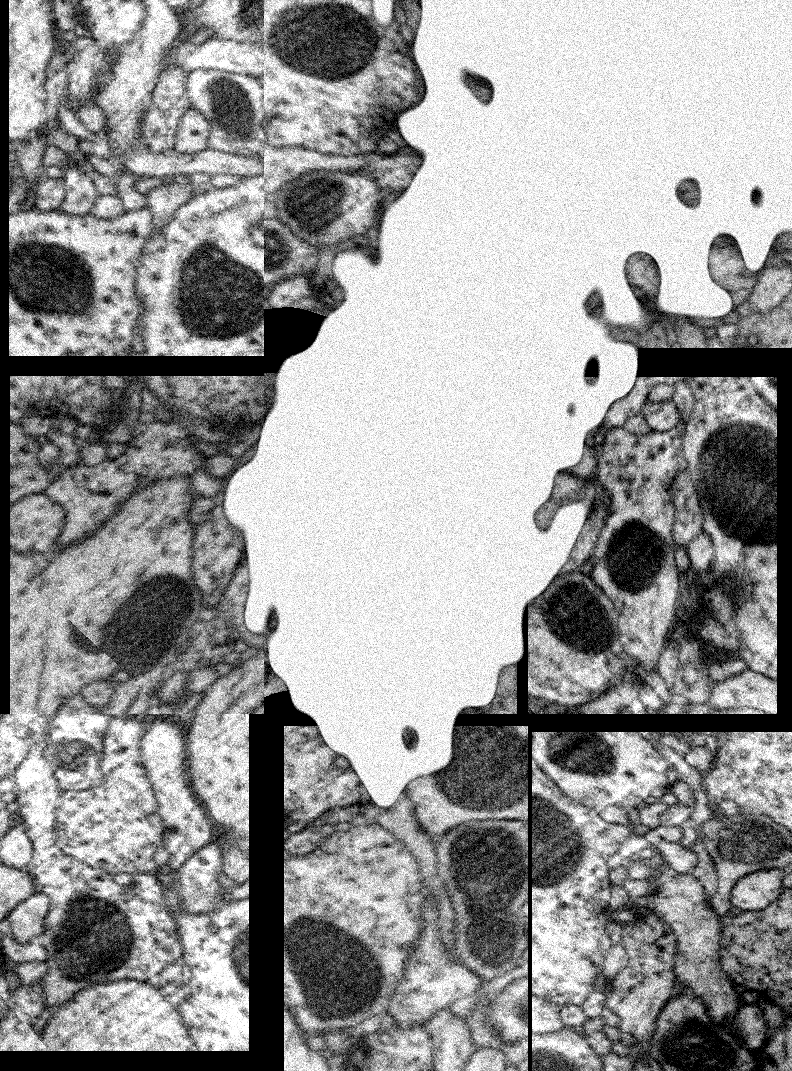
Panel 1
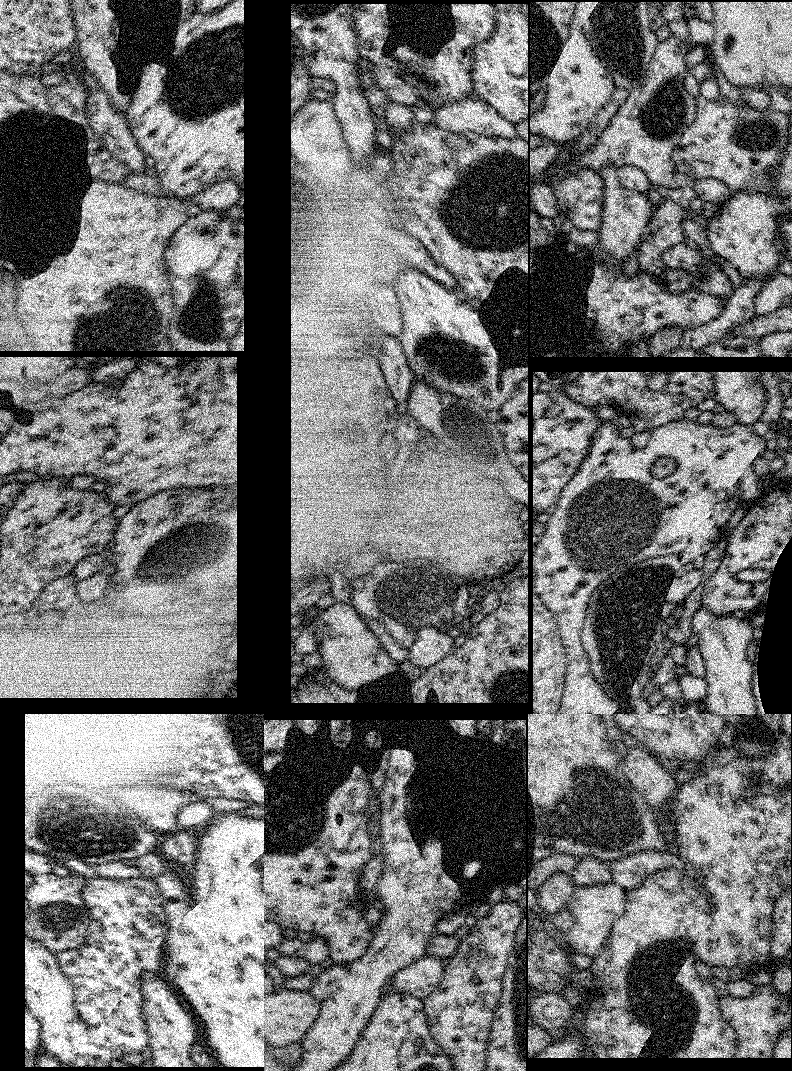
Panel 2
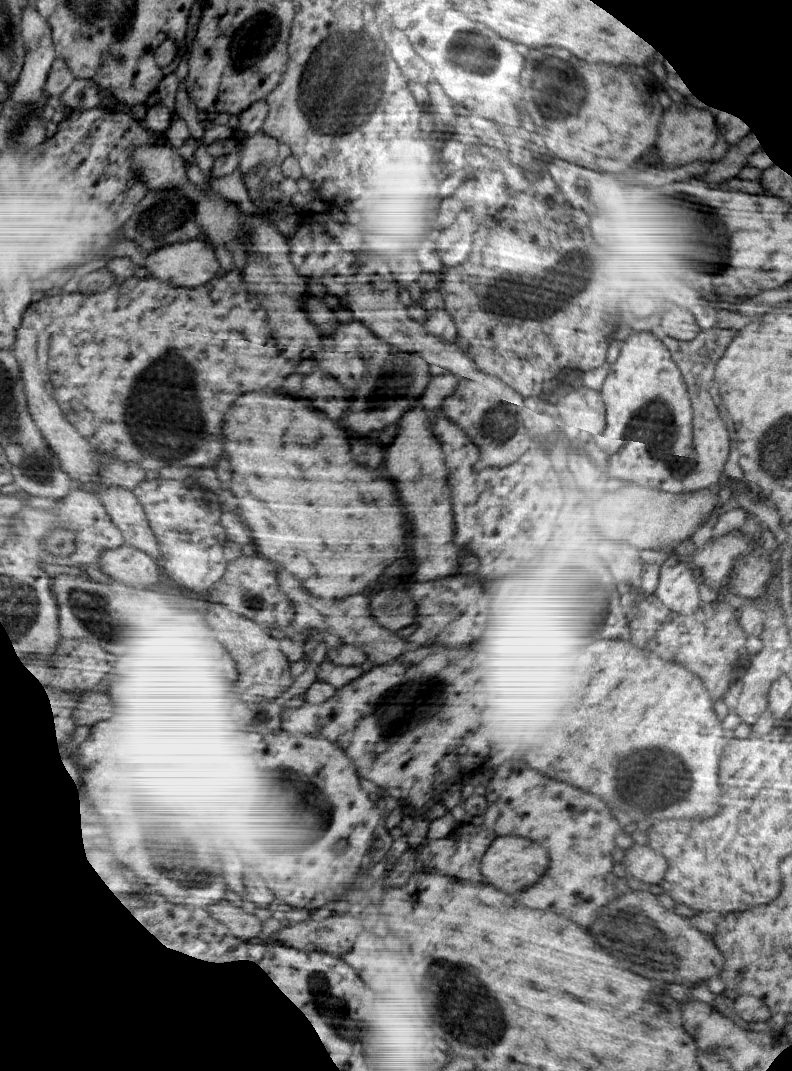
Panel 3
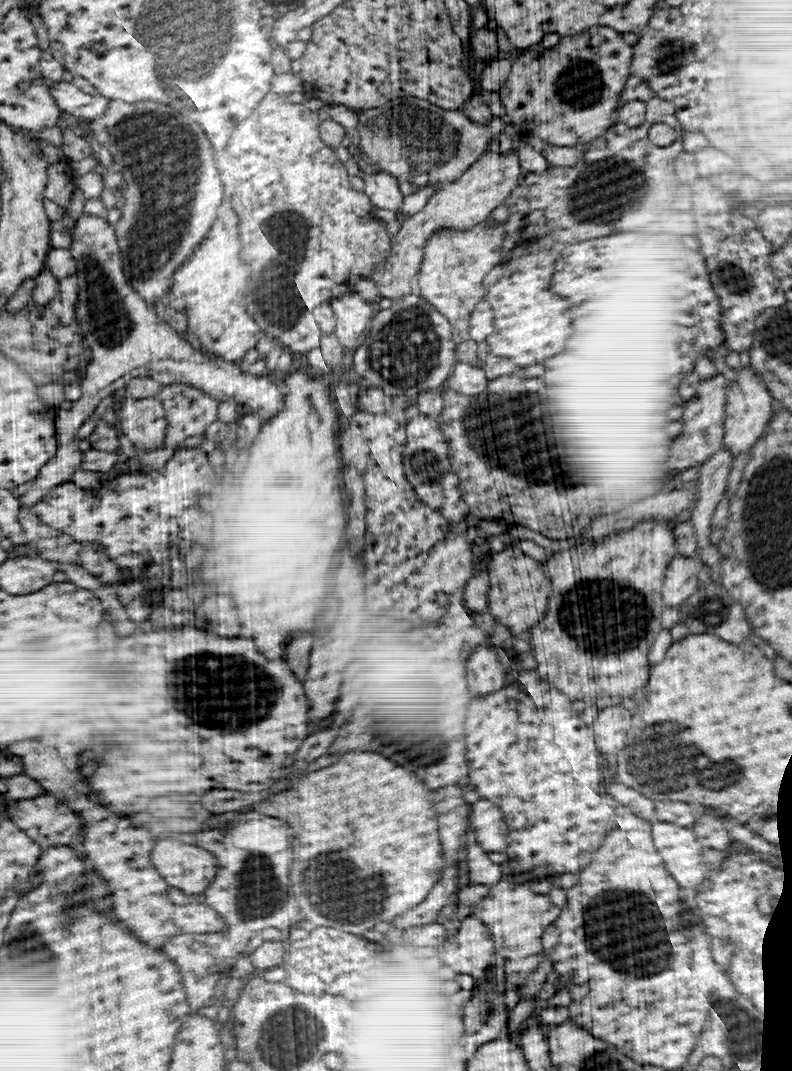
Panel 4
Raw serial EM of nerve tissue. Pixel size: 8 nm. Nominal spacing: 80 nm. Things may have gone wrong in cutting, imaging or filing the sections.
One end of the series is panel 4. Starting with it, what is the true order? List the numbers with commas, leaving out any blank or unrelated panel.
4, 2, 1, 3

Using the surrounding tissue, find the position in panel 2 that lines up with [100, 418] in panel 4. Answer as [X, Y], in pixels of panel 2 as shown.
[668, 210]

